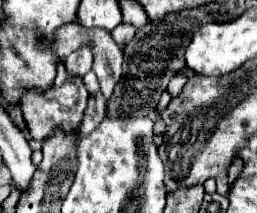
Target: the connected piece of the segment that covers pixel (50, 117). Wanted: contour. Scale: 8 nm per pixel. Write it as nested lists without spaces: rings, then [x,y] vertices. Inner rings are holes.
[[[59,64],[55,86],[45,92],[33,90],[21,102],[21,110],[23,110],[31,138],[33,140],[47,140],[49,136],[53,136],[55,130],[63,130],[65,134],[75,132],[81,126],[83,112],[87,108],[87,98],[89,98],[89,92],[87,92],[83,80],[79,76],[69,76],[65,66]]]

